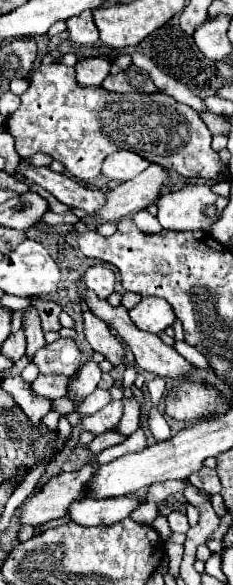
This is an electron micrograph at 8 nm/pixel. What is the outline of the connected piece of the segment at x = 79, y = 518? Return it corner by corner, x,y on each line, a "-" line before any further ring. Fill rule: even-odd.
135,494
101,498
101,500
83,500
75,502
69,508
69,516
73,522
81,526
99,526
99,524
115,524
123,518
129,518
135,508
143,504
143,498

